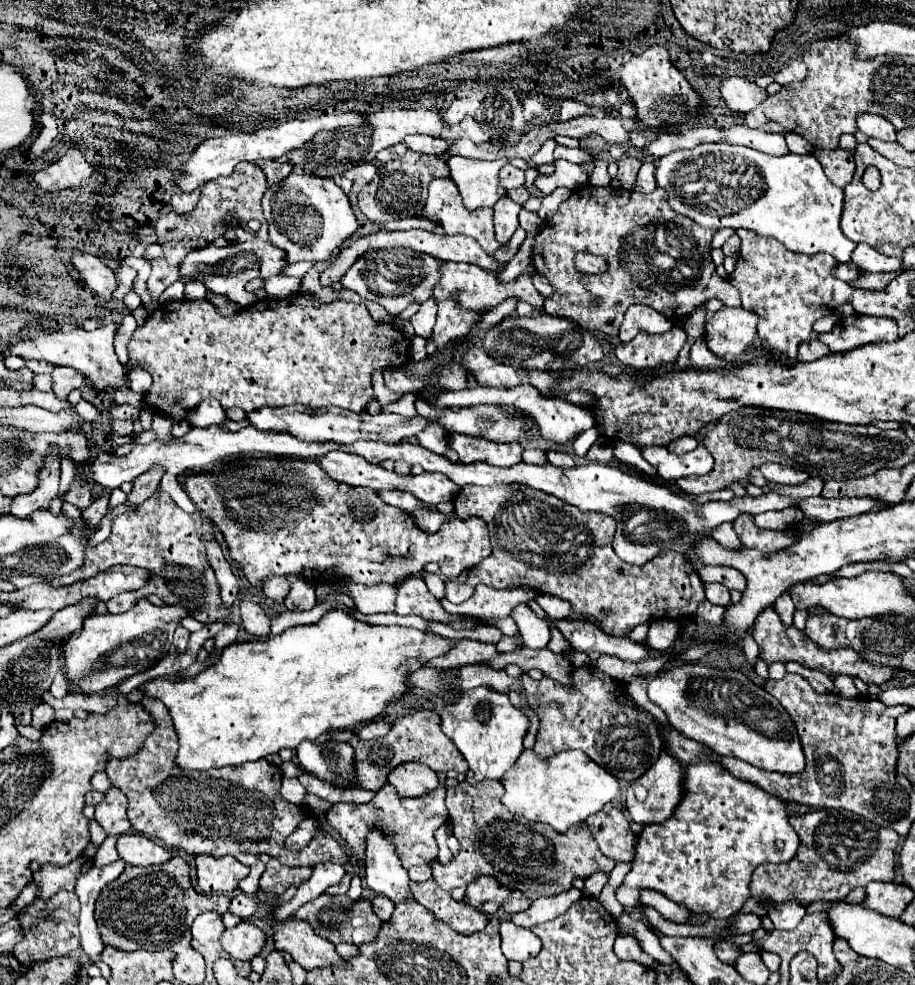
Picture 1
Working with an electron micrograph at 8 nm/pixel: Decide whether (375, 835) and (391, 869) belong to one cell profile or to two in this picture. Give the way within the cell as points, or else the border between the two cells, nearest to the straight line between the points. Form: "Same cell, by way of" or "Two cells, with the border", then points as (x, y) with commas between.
Same cell, by way of (384, 852)

